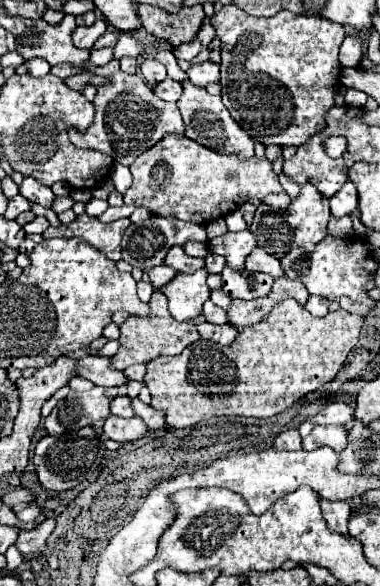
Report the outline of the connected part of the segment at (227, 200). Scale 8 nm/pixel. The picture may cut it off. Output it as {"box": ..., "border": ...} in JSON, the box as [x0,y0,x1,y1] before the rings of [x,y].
{"box":[123,134,291,224],"border":[[[167,134],[153,148],[143,152],[131,164],[133,184],[123,194],[125,204],[147,208],[155,216],[177,216],[179,220],[209,224],[251,198],[274,207],[285,209],[291,196],[279,184],[271,162],[267,158],[239,158],[237,154],[223,154],[207,148],[183,134]]]}

